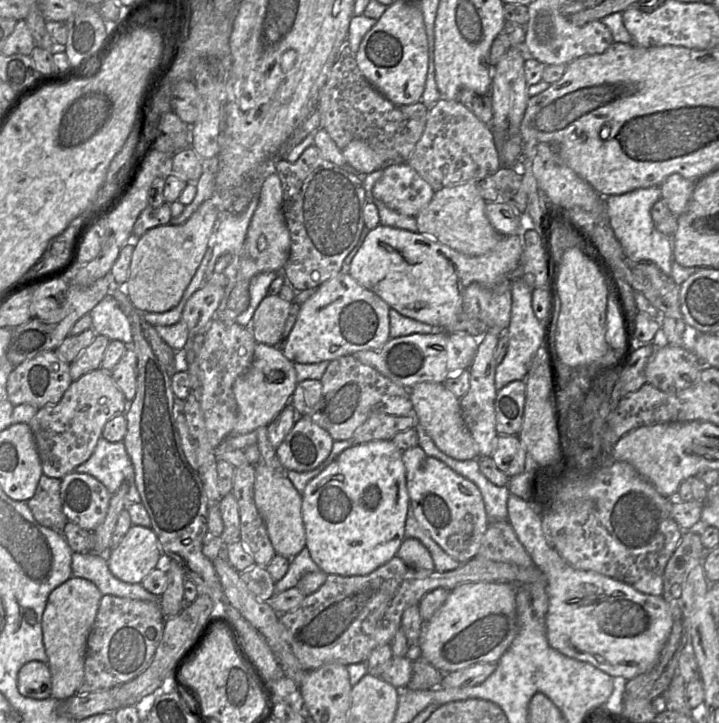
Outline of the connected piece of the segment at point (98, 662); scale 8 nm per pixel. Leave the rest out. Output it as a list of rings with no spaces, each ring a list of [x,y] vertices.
[[[103,595],[96,619],[88,636],[84,678],[76,695],[83,695],[120,686],[142,673],[154,657],[156,649],[162,639],[165,620],[165,615],[160,606],[160,597],[159,602],[155,602]]]

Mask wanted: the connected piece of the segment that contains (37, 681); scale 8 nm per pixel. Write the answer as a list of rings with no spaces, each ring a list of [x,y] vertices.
[[[33,660],[18,672],[17,687],[21,695],[32,699],[51,698],[51,672],[46,663]]]

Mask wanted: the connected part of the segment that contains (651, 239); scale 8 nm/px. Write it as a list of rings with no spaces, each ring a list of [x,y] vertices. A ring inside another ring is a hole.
[[[659,187],[640,188],[625,194],[603,197],[611,228],[629,261],[655,264],[663,273],[670,275],[678,286],[702,268],[684,267],[673,261],[673,242],[671,245],[669,236],[657,230],[650,214],[652,206],[661,198]]]

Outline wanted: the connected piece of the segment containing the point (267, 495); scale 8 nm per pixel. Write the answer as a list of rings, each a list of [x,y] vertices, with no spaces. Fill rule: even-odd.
[[[264,462],[255,465],[254,502],[264,520],[276,554],[291,560],[306,547],[302,518],[302,495],[286,474],[277,473]]]

